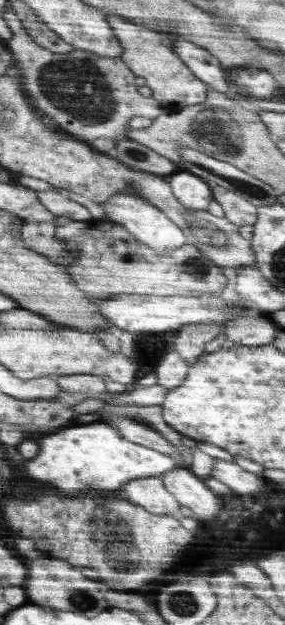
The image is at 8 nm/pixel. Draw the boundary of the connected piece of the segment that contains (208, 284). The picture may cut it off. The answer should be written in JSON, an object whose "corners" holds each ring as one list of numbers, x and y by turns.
{"corners":[[109,219,75,221,57,227,56,235,61,239,75,242,80,250,77,261,71,267,66,267,65,272,75,281,77,286,91,295,94,299,106,298,116,295,144,295,144,296,177,296,199,297,201,295,220,295,227,285,228,275,221,271,213,261,197,249,194,245,185,243,172,253,159,255,148,245,135,239,122,225]]}

